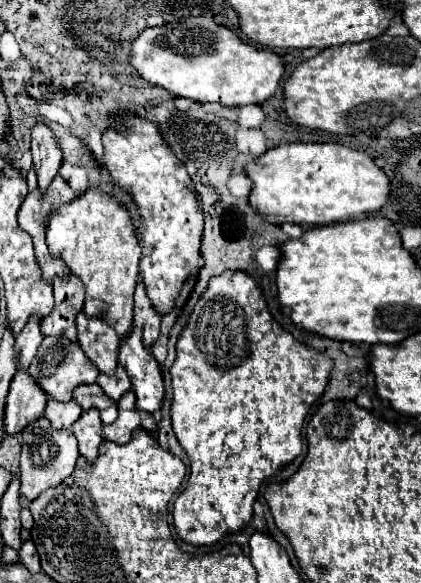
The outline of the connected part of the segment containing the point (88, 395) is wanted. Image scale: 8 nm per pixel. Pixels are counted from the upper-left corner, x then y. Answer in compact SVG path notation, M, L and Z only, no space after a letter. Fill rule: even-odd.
M79 384L73 392L73 398L81 404L83 410L97 408L101 412L101 420L105 424L111 424L117 418L117 404L111 400L99 384Z

